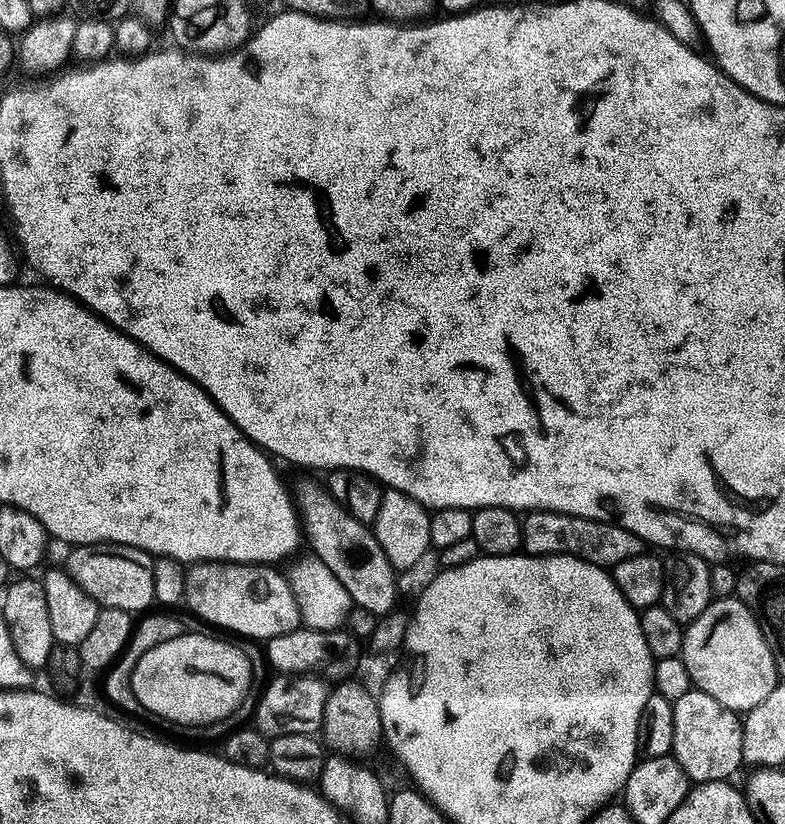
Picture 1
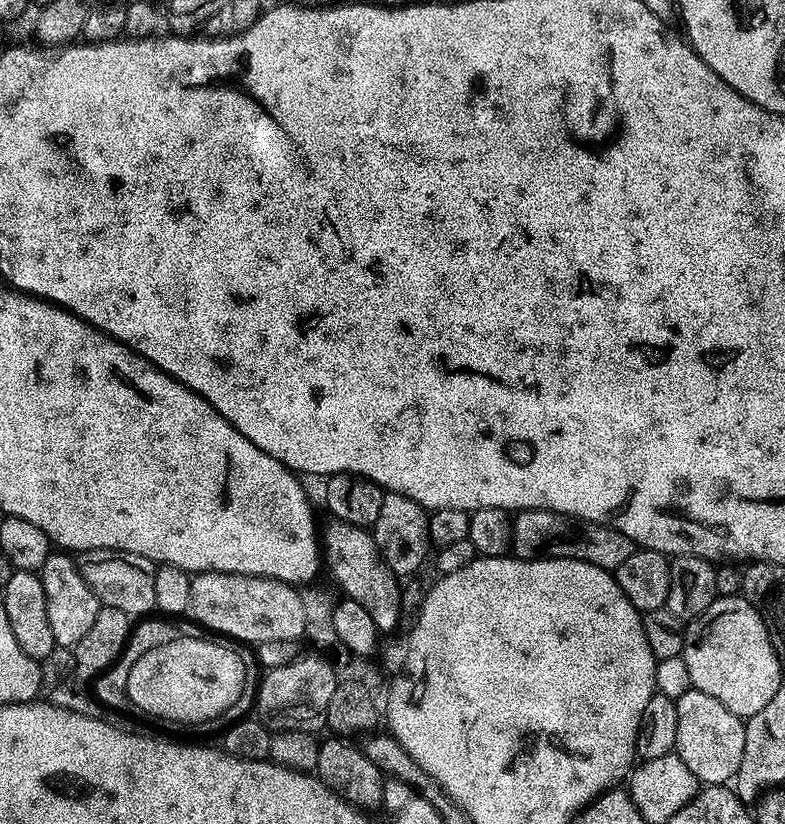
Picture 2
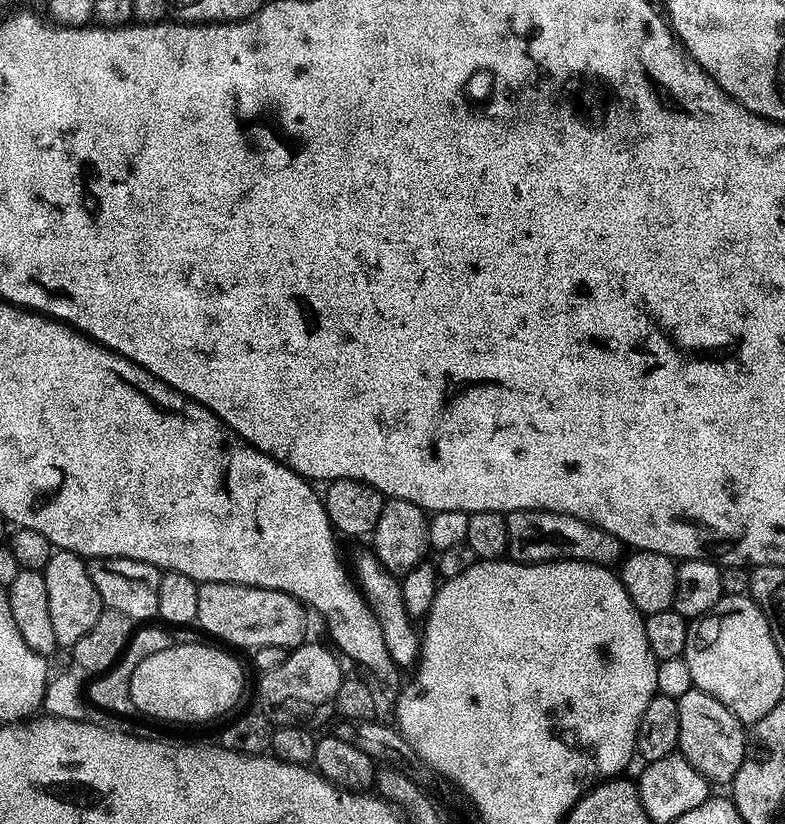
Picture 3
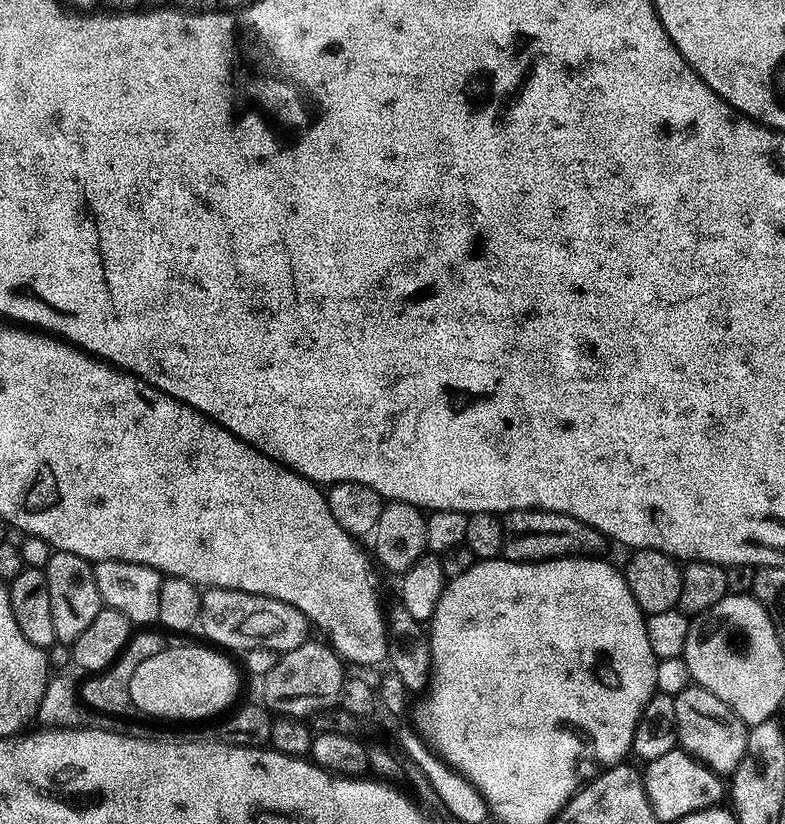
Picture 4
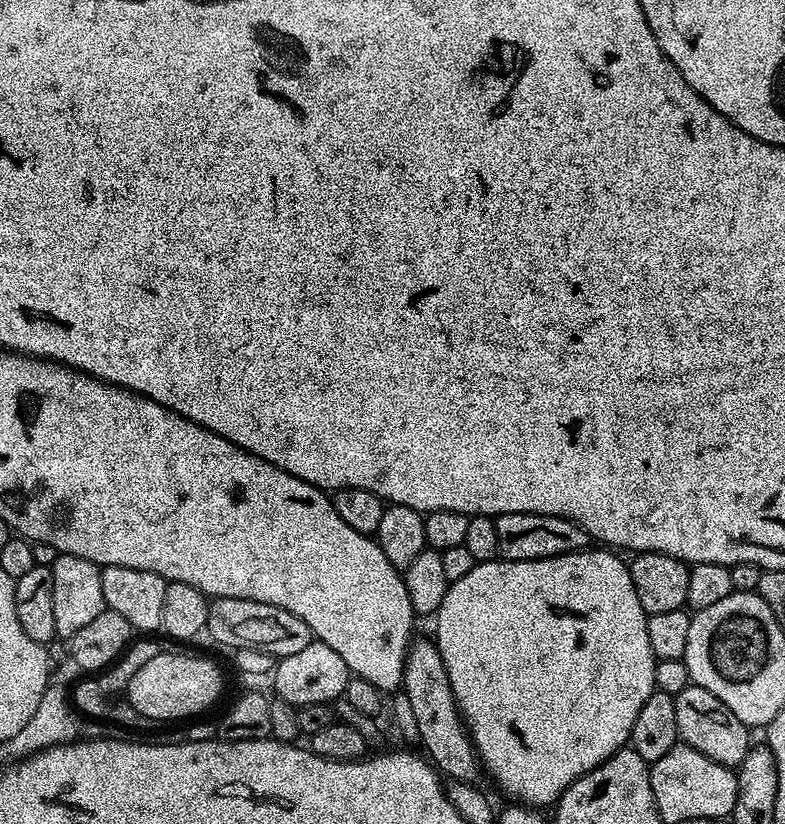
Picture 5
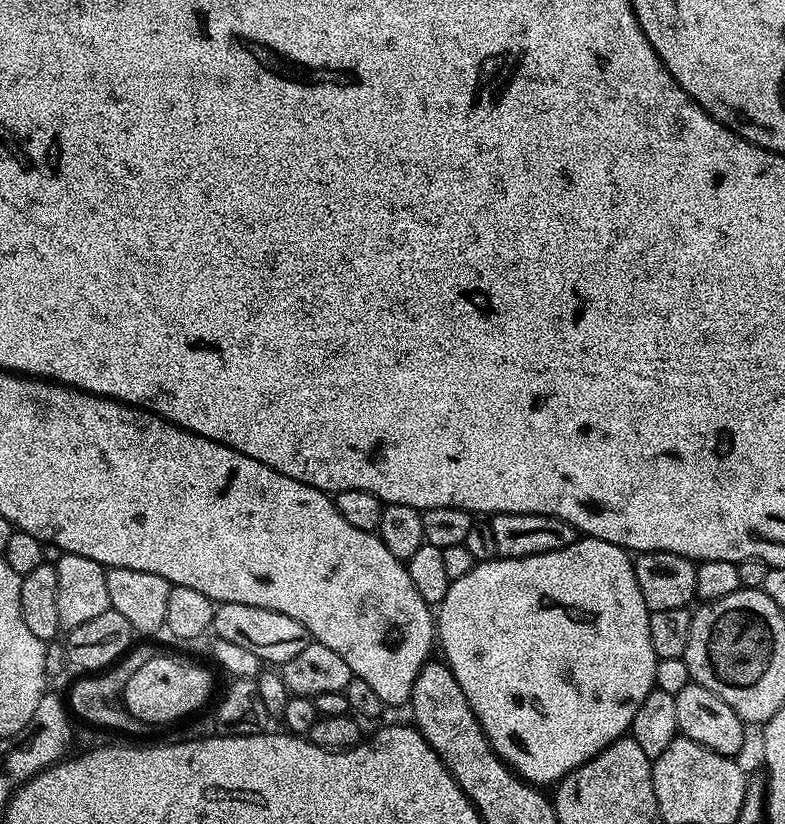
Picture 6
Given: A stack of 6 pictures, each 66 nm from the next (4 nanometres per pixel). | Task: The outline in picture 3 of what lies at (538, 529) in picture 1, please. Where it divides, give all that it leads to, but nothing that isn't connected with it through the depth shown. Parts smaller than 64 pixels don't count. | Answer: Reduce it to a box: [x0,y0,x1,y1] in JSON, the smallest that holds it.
[504,508,622,566]

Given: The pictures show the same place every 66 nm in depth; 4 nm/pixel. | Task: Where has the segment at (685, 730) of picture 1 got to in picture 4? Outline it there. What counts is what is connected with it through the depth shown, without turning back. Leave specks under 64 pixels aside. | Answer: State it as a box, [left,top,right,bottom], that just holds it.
[674,686,748,774]

